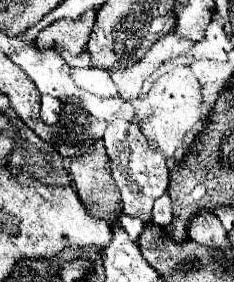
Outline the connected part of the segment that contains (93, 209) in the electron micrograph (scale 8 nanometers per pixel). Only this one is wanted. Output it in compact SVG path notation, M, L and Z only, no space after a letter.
M95 141L93 149L85 155L73 157L69 163L69 173L83 203L89 207L89 213L105 219L109 225L115 225L121 215L121 205L103 141Z

